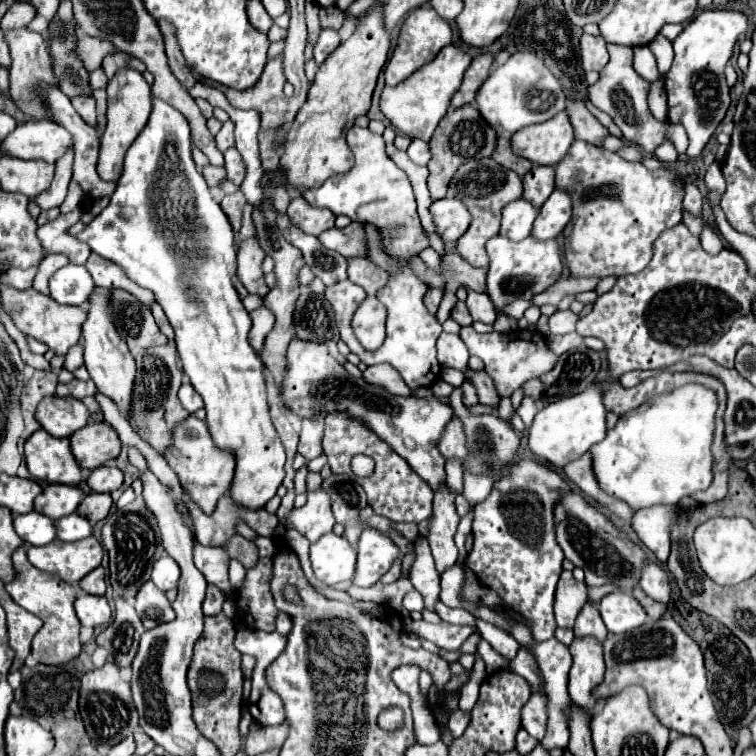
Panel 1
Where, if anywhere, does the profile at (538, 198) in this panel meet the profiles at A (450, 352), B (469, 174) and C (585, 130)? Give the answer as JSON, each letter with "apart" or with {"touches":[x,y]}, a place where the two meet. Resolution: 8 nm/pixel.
{"A":"apart","B":{"touches":[522,186]},"C":"apart"}

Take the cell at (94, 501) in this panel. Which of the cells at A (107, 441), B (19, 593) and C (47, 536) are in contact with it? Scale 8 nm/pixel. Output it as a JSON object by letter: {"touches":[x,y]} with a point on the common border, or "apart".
{"A":"apart","B":"apart","C":"apart"}

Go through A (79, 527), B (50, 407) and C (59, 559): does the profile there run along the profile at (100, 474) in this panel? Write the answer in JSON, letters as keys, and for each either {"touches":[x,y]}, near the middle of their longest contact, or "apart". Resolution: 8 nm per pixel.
{"A":"apart","B":"apart","C":"apart"}

